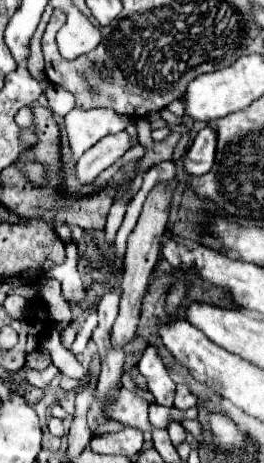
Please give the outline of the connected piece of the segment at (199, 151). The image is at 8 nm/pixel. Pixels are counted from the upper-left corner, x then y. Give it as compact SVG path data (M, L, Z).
M213 127L201 129L189 153L185 155L185 171L191 175L209 173L215 163L215 151L217 151L217 131Z

